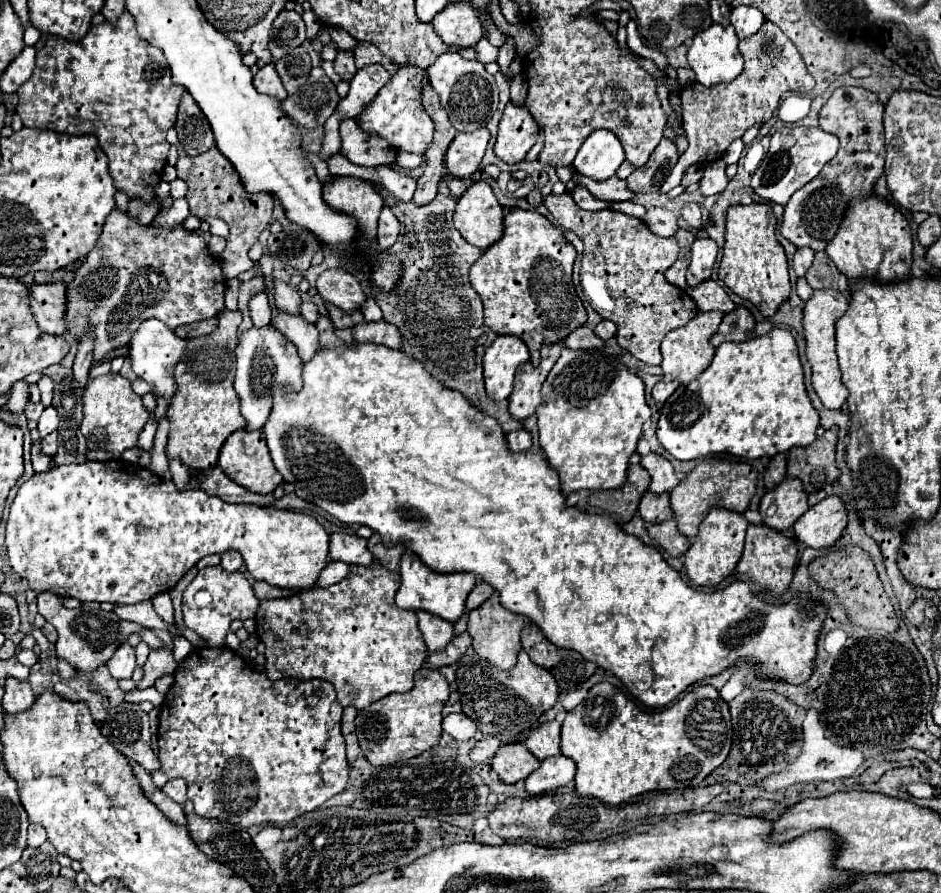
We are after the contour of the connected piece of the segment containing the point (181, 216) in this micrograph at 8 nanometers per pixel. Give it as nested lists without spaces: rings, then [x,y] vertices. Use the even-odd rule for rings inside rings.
[[[177,199],[177,201],[173,201],[171,209],[163,211],[163,213],[155,219],[155,225],[161,225],[161,227],[175,227],[175,225],[181,225],[187,215],[189,215],[187,201],[185,201],[185,199]]]

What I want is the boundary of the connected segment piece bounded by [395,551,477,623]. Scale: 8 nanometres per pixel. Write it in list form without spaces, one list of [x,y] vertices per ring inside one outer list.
[[[405,551],[405,555],[401,557],[399,563],[399,575],[401,575],[401,587],[395,595],[395,605],[399,609],[409,609],[409,611],[427,611],[431,615],[437,615],[445,621],[455,623],[461,615],[465,615],[465,601],[467,595],[471,593],[471,589],[475,587],[475,575],[473,573],[451,573],[451,575],[443,575],[443,573],[435,573],[429,571],[419,557],[415,557],[411,551]]]

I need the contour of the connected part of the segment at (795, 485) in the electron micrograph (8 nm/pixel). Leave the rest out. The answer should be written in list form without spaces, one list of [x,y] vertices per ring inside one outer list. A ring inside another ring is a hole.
[[[785,477],[783,483],[773,491],[767,491],[759,501],[763,523],[777,531],[789,529],[807,509],[807,493],[803,491],[801,481],[793,477]]]

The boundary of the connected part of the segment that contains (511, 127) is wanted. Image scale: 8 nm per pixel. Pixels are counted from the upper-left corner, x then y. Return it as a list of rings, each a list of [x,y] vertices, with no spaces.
[[[509,101],[499,121],[499,135],[495,141],[495,155],[505,163],[523,161],[527,151],[535,145],[539,127],[527,105]]]

